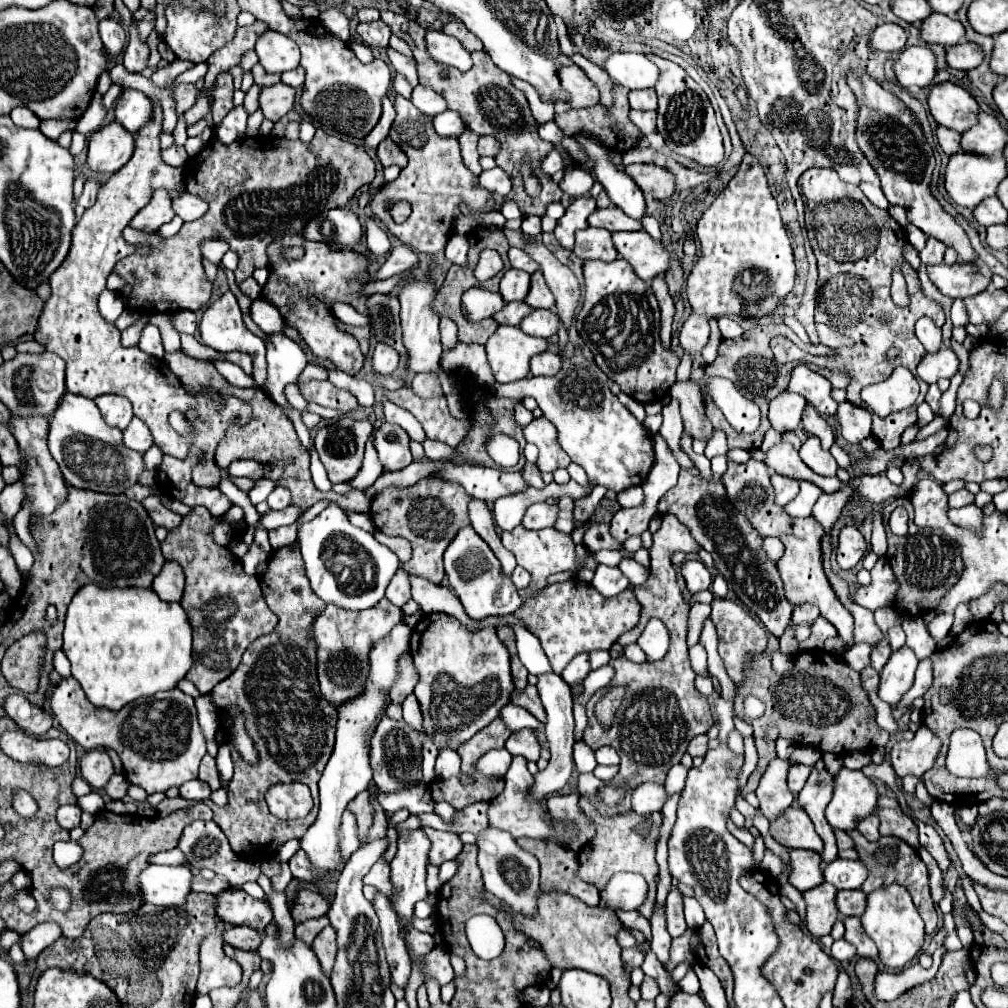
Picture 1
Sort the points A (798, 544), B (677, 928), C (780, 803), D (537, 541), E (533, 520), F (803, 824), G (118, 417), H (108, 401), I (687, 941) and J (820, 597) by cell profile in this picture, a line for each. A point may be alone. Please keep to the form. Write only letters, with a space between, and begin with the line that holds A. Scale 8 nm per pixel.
A J
B
C
D
E
F
G H
I

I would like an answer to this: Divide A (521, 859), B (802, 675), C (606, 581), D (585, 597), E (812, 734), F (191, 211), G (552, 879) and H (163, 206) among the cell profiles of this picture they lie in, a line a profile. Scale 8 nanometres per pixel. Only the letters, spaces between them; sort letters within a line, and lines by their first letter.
A
B E
C
D
F
G
H

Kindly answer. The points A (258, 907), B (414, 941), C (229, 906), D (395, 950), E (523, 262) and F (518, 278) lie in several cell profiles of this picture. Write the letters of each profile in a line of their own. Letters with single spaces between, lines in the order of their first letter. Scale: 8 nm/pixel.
A C
B
D
E
F

